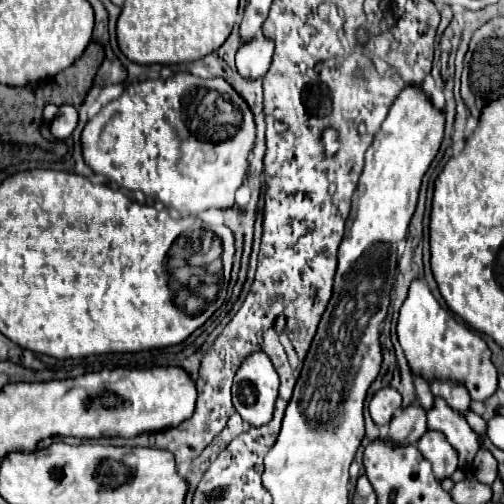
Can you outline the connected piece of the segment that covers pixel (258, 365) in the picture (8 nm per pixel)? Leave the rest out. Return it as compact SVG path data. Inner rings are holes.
M251 354L235 374L233 406L251 426L263 426L273 418L279 376L271 360L263 354Z

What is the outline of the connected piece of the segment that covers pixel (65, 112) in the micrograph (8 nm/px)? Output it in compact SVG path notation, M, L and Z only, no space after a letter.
M69 104L59 106L59 112L51 120L51 134L55 138L67 138L77 126L77 110Z

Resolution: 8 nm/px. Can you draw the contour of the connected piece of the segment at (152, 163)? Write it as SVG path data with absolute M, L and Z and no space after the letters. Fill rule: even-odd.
M177 72L163 80L133 82L125 92L101 108L81 132L85 164L127 190L141 190L181 214L199 214L209 208L231 208L235 190L245 182L247 156L255 142L255 122L245 100L223 78L197 78Z

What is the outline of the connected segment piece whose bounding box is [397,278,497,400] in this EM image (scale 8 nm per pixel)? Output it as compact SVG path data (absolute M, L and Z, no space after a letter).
M417 278L409 286L397 322L397 336L413 374L421 374L425 380L463 380L473 400L487 400L497 390L497 370L491 364L491 350L485 340L449 310L443 310L423 278Z

